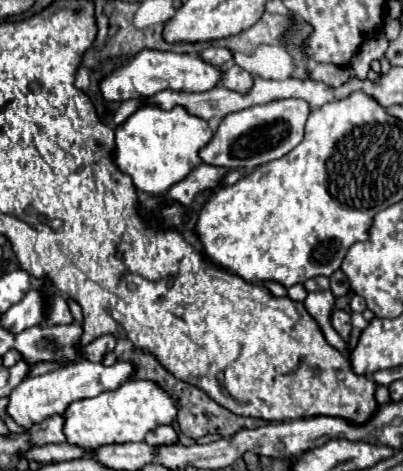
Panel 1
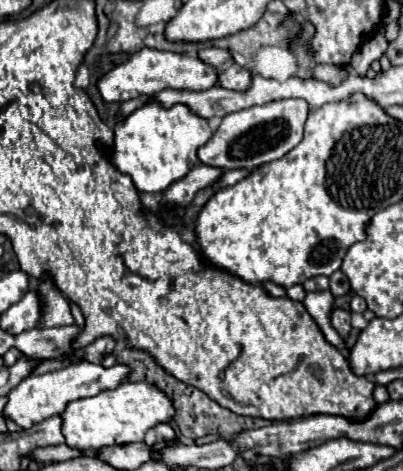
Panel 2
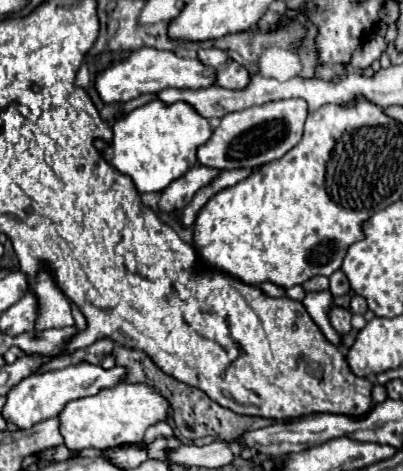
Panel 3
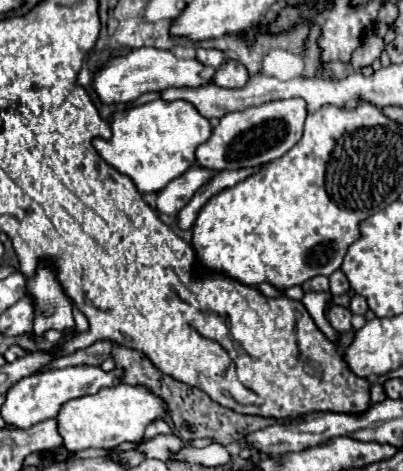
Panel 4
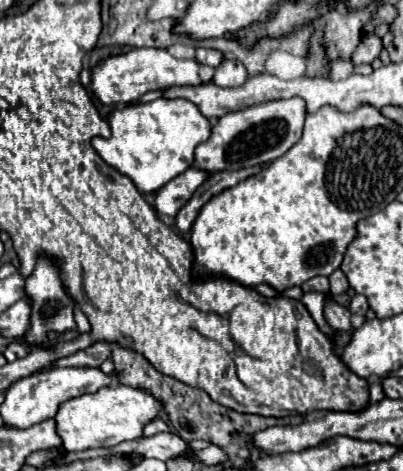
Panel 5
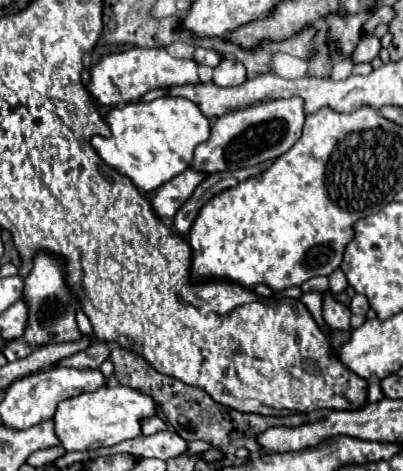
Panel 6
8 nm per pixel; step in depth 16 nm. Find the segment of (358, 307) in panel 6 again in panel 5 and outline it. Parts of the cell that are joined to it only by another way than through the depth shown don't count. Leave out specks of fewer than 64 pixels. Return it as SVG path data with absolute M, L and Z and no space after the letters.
M356 294L356 296L352 298L352 302L350 302L350 310L352 310L352 314L360 314L360 316L364 316L364 314L368 312L368 302L366 302L366 296Z

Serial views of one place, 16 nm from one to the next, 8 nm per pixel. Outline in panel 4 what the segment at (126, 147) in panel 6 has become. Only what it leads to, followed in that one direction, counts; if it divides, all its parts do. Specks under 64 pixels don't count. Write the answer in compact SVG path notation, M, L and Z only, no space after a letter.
M162 98L134 108L120 108L110 120L112 138L94 138L92 146L120 174L130 176L140 194L158 192L174 178L194 166L194 150L212 134L210 122L186 100L166 102Z

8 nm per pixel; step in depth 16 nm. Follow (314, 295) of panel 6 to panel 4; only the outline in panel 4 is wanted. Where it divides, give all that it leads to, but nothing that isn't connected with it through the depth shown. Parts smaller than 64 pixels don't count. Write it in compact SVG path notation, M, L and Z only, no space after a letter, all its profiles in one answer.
M306 292L304 298L302 298L302 304L308 308L308 312L310 312L310 316L314 318L314 322L318 324L318 328L320 328L332 342L336 342L338 334L336 334L336 330L328 324L326 316L324 316L324 308L328 306L328 302L330 302L330 292Z

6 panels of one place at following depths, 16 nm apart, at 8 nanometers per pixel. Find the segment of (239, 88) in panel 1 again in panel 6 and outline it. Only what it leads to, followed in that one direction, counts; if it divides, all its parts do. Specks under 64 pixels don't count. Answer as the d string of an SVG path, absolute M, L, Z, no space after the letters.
M224 58L214 68L214 84L216 86L240 86L246 82L246 68L238 60Z

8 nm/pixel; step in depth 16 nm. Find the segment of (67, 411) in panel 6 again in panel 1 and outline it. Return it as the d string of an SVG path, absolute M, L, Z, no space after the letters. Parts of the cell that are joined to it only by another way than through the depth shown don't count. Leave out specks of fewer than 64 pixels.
M128 380L112 392L102 392L94 398L72 402L64 416L66 442L78 448L100 448L106 444L144 442L148 430L160 424L172 424L176 420L176 400L168 396L160 386L148 380Z

